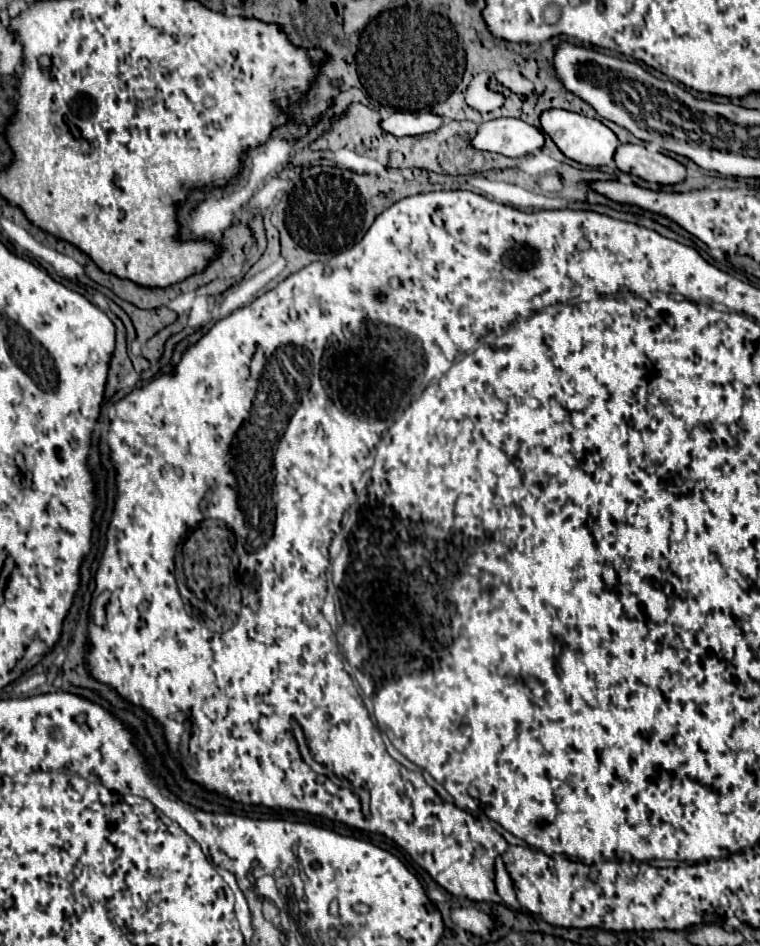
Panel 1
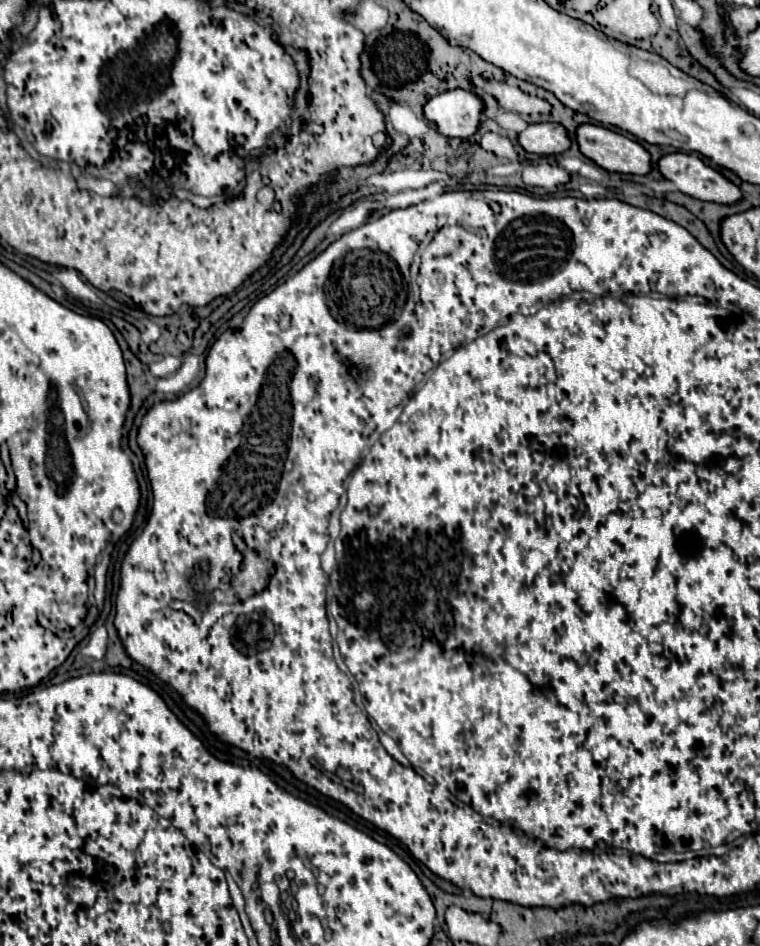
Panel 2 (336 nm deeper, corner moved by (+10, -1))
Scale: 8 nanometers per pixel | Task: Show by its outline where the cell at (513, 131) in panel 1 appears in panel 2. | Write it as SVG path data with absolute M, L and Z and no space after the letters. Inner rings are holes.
M530 124L518 132L518 144L532 154L560 154L570 148L566 130L560 124Z

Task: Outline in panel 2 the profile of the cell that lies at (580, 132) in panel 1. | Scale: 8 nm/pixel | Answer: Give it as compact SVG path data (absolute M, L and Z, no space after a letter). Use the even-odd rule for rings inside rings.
M580 124L576 130L580 152L608 172L648 174L650 154L636 140L596 124Z

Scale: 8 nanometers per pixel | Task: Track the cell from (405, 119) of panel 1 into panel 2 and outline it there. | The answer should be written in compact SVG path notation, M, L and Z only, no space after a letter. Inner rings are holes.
M452 90L430 98L424 104L424 118L446 138L470 138L478 124L482 100L466 90Z

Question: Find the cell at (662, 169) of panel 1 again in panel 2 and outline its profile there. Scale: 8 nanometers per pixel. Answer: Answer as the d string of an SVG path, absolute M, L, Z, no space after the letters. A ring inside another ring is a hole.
M666 154L658 160L658 170L686 196L718 204L734 204L742 198L738 186L728 182L714 168L706 166L696 154Z

